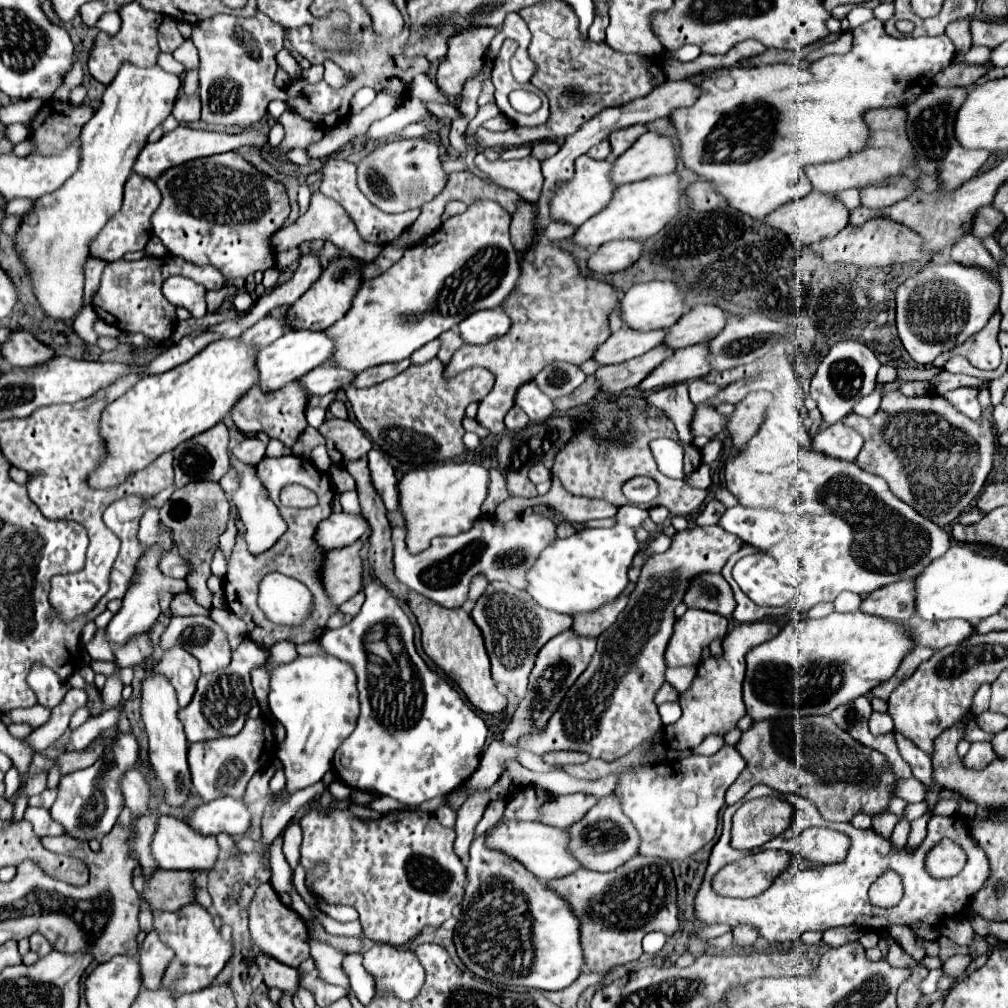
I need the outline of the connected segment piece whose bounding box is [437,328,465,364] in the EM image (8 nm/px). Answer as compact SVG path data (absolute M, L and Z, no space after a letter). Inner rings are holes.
M453 328L451 332L443 332L443 336L441 336L441 350L439 350L439 360L443 362L443 364L449 364L449 360L451 360L451 356L463 346L465 342L463 342L463 338L459 336L459 330L457 328Z

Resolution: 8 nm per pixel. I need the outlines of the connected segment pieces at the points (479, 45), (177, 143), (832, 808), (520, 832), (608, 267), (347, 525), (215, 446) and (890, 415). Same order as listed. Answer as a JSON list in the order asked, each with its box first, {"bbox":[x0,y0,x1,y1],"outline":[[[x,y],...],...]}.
[{"bbox":[437,28,495,94],"outline":[[[473,28],[471,32],[463,32],[455,36],[455,40],[451,40],[447,58],[439,64],[437,70],[437,86],[443,94],[461,94],[465,80],[481,70],[485,62],[485,48],[489,46],[495,34],[495,28]]]},{"bbox":[133,126,267,178],"outline":[[[177,126],[175,130],[163,134],[157,142],[149,142],[145,144],[145,148],[139,152],[133,170],[139,172],[141,176],[147,178],[157,178],[161,172],[165,172],[167,168],[175,166],[175,164],[183,164],[195,158],[203,158],[203,156],[213,156],[213,154],[223,154],[229,150],[237,150],[241,146],[255,146],[255,148],[263,148],[267,144],[267,134],[263,134],[261,130],[247,130],[241,134],[227,134],[227,132],[209,132],[209,130],[193,130],[187,126]]]},{"bbox":[725,716,895,822],"outline":[[[805,716],[785,722],[779,718],[769,718],[753,722],[753,726],[741,734],[741,740],[735,744],[735,748],[747,762],[747,768],[727,790],[725,794],[727,804],[739,802],[755,784],[767,784],[781,794],[799,794],[803,798],[809,798],[811,802],[815,802],[825,820],[849,822],[859,812],[873,816],[887,810],[887,802],[893,796],[891,788],[895,776],[891,776],[885,756],[853,740],[847,732],[843,732],[837,724],[833,724],[829,716]]]},{"bbox":[487,820,583,882],"outline":[[[513,820],[507,824],[499,824],[487,838],[487,844],[491,844],[493,848],[503,848],[503,852],[507,852],[509,856],[515,856],[521,864],[527,866],[527,870],[531,870],[535,876],[539,876],[545,882],[569,876],[571,872],[583,868],[569,848],[567,828],[555,828],[555,826],[539,824],[539,822],[515,822]]]},{"bbox":[589,240,643,274],"outline":[[[613,240],[603,244],[591,258],[589,268],[597,274],[611,274],[633,266],[643,252],[641,240]]]},{"bbox":[315,512,369,550],"outline":[[[337,512],[337,514],[331,514],[327,520],[323,520],[323,524],[319,524],[319,532],[315,536],[319,544],[323,544],[323,548],[333,550],[339,546],[353,544],[365,534],[367,528],[369,528],[369,522],[365,516]]]},{"bbox":[173,424,229,488],"outline":[[[225,424],[193,436],[173,450],[175,456],[175,486],[183,488],[189,482],[219,482],[229,470],[229,431]]]},{"bbox":[843,392,997,528],"outline":[[[891,392],[881,400],[875,416],[863,418],[851,414],[843,422],[865,438],[859,466],[881,476],[899,500],[911,504],[921,516],[935,520],[943,528],[969,508],[993,470],[997,452],[993,422],[989,418],[967,418],[951,402],[933,392],[913,398]]]}]

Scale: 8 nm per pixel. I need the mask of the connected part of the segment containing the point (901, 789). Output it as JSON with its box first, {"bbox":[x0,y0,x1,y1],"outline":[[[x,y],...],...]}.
{"bbox":[893,778,923,802],"outline":[[[915,778],[897,780],[893,792],[905,802],[923,802],[923,784],[919,784]]]}

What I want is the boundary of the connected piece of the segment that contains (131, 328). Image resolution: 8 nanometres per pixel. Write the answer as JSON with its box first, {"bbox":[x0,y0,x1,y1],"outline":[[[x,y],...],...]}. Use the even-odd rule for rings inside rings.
{"bbox":[93,256,227,344],"outline":[[[145,256],[135,262],[117,260],[117,262],[109,262],[107,268],[103,270],[101,288],[93,298],[93,308],[101,320],[119,328],[121,332],[141,332],[147,338],[161,344],[171,338],[173,328],[177,324],[177,314],[175,314],[177,306],[167,302],[161,290],[163,282],[175,274],[191,276],[195,282],[201,282],[207,290],[221,290],[227,286],[227,280],[219,268],[209,264],[199,266],[179,256],[161,256],[161,258]]]}

